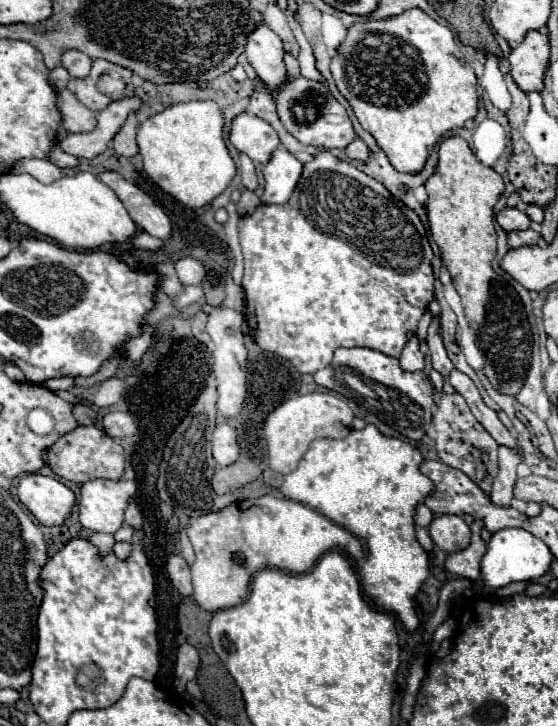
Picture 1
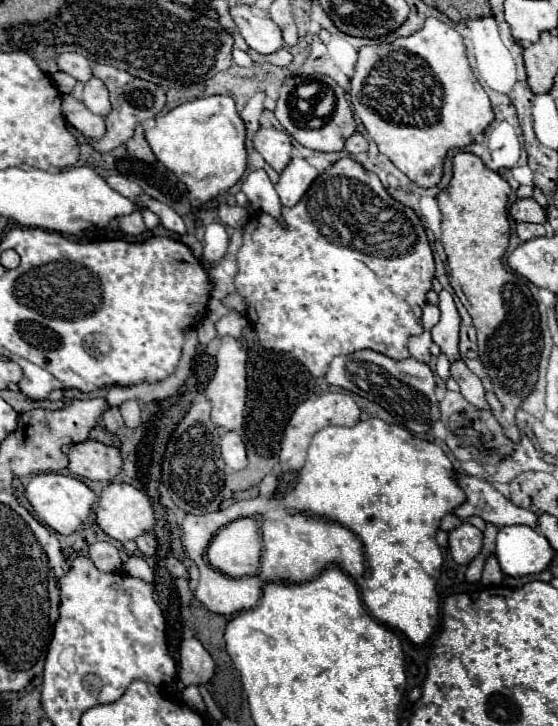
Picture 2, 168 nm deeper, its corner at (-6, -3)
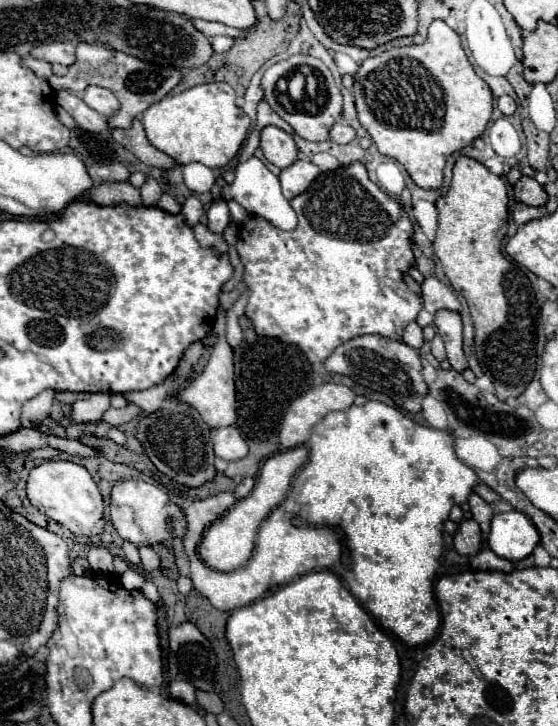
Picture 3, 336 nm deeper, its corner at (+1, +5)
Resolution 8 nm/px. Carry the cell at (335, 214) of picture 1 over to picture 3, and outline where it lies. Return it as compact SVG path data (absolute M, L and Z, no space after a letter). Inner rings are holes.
M351 162L349 166L341 166L333 172L323 172L315 178L315 182L305 190L301 192L299 196L295 196L289 204L291 208L297 212L297 218L299 218L299 224L295 230L291 232L285 232L285 230L279 230L275 226L271 226L267 220L263 220L261 216L251 216L247 222L239 224L239 238L237 238L237 252L239 252L239 258L243 262L243 268L245 268L245 274L243 274L243 288L247 288L251 294L249 294L249 306L247 306L247 318L251 318L253 326L255 326L255 332L259 336L267 336L267 338L279 338L283 342L289 342L289 344L297 344L303 354L307 356L309 362L325 362L327 356L331 356L331 352L351 340L351 338L357 338L357 336L363 336L363 334L379 334L379 336L387 336L391 340L397 340L401 342L401 334L405 330L405 326L409 322L413 322L419 314L419 308L421 308L421 298L415 296L405 280L403 280L403 274L409 272L409 268L415 268L417 266L417 260L415 260L415 254L413 254L413 224L407 216L407 212L403 210L403 206L387 196L377 184L367 184L371 182L369 176L367 176L367 168L361 164L361 162Z

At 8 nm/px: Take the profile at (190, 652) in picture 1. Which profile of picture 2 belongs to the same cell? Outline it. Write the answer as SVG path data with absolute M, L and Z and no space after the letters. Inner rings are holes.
M198 638L182 640L178 678L184 686L208 684L210 678L214 676L214 670L216 670L216 664Z

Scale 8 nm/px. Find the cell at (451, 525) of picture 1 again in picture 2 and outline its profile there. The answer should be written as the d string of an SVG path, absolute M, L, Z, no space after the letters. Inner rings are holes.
M462 522L450 532L450 552L458 564L468 564L482 550L482 532L470 522Z

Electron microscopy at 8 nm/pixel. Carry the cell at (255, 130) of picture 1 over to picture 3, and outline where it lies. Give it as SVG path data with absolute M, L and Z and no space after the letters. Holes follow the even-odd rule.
M275 126L263 128L261 150L263 150L265 158L279 168L287 168L289 164L293 164L297 160L297 146L295 146L293 138Z

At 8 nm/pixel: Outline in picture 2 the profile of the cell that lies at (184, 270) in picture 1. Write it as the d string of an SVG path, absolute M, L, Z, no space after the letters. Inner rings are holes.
M208 224L206 238L204 238L204 258L212 260L214 264L226 254L228 248L228 230L224 224Z

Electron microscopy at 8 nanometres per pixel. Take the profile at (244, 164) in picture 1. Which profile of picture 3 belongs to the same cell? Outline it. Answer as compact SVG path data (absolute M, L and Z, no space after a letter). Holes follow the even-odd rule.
M255 156L241 162L235 168L235 180L233 180L231 186L223 188L223 196L225 196L225 200L237 200L247 212L269 220L273 226L277 226L281 230L293 230L297 226L297 216L295 216L293 208L289 206L289 202L281 194L279 178L275 174L271 174L267 170L267 166Z

